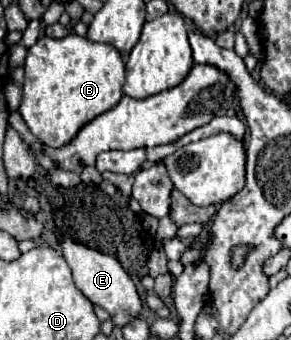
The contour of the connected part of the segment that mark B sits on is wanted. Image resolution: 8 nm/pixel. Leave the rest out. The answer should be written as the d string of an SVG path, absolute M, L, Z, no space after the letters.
M75 33L63 37L63 39L51 39L41 37L33 47L27 51L25 59L25 83L23 83L23 99L19 113L23 121L27 123L29 131L45 145L59 149L75 139L79 129L99 117L101 113L111 111L121 95L123 95L123 81L125 81L125 65L121 59L121 53L105 43L91 43L85 37L79 37Z

